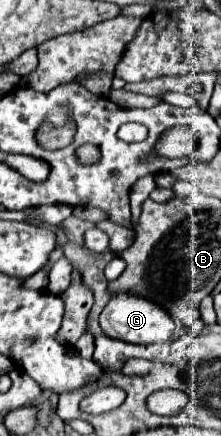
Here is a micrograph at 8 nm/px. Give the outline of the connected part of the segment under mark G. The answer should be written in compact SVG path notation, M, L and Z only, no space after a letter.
M129 293L115 295L101 311L99 323L101 323L101 329L107 337L119 339L125 343L135 343L135 345L165 343L173 337L173 331L175 331L175 325L165 309L161 309L159 305L155 305L147 299L141 299L141 297L135 299L135 295L129 295Z

